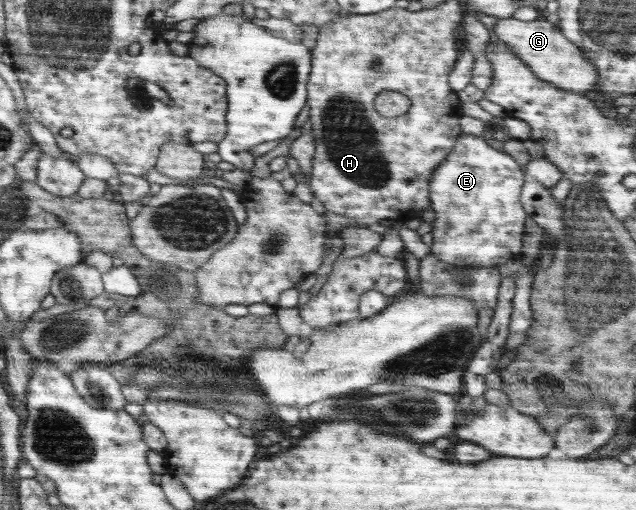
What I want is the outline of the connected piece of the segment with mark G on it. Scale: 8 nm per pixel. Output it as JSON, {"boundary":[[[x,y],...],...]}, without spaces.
{"boundary":[[[516,18],[499,19],[493,30],[498,41],[513,48],[514,53],[541,80],[557,86],[559,89],[585,93],[595,89],[597,68],[593,67],[581,51],[581,48],[561,34],[558,24],[537,18],[533,21],[521,21]]]}

